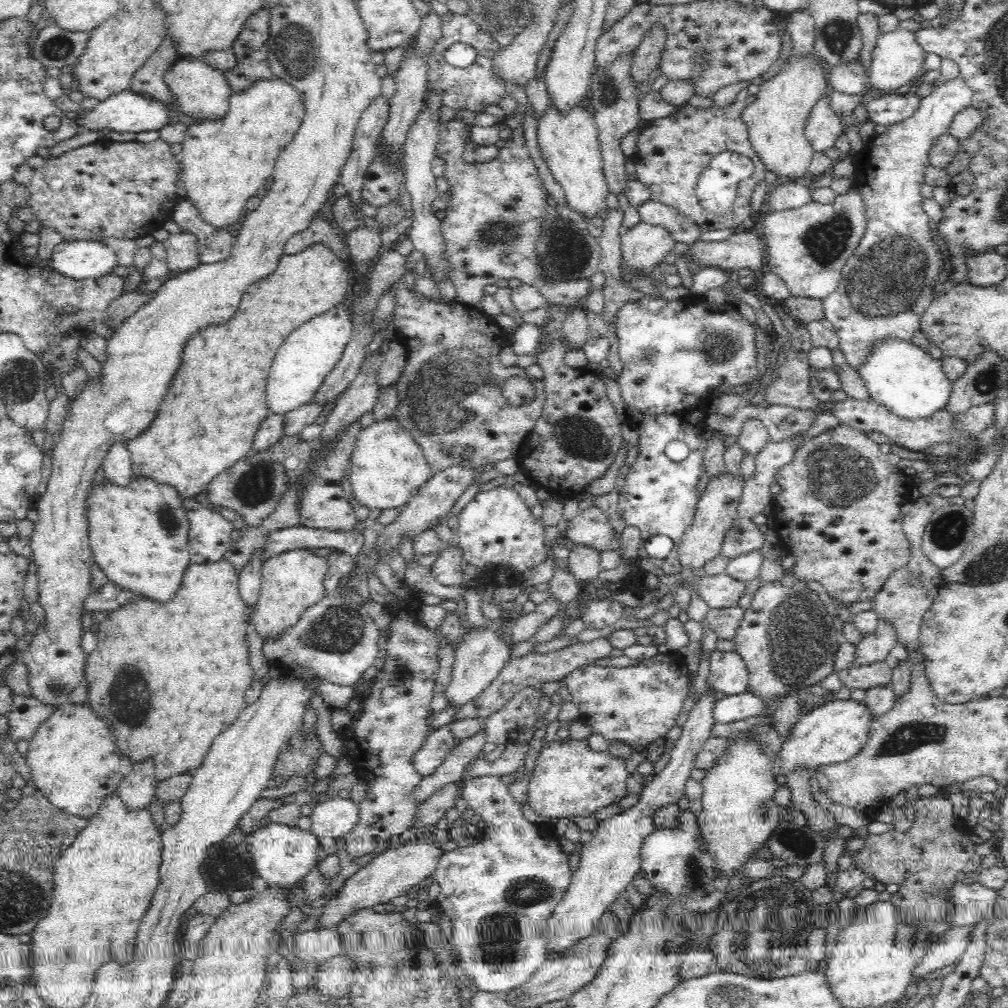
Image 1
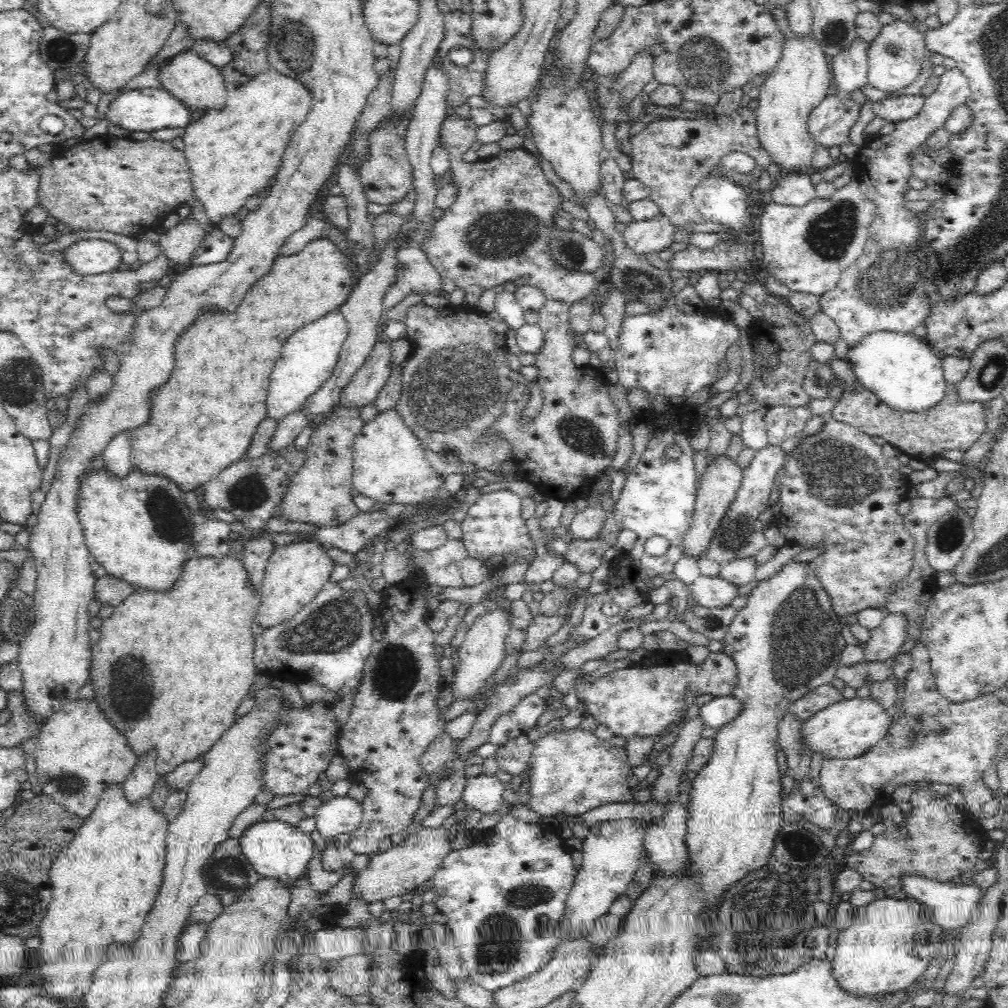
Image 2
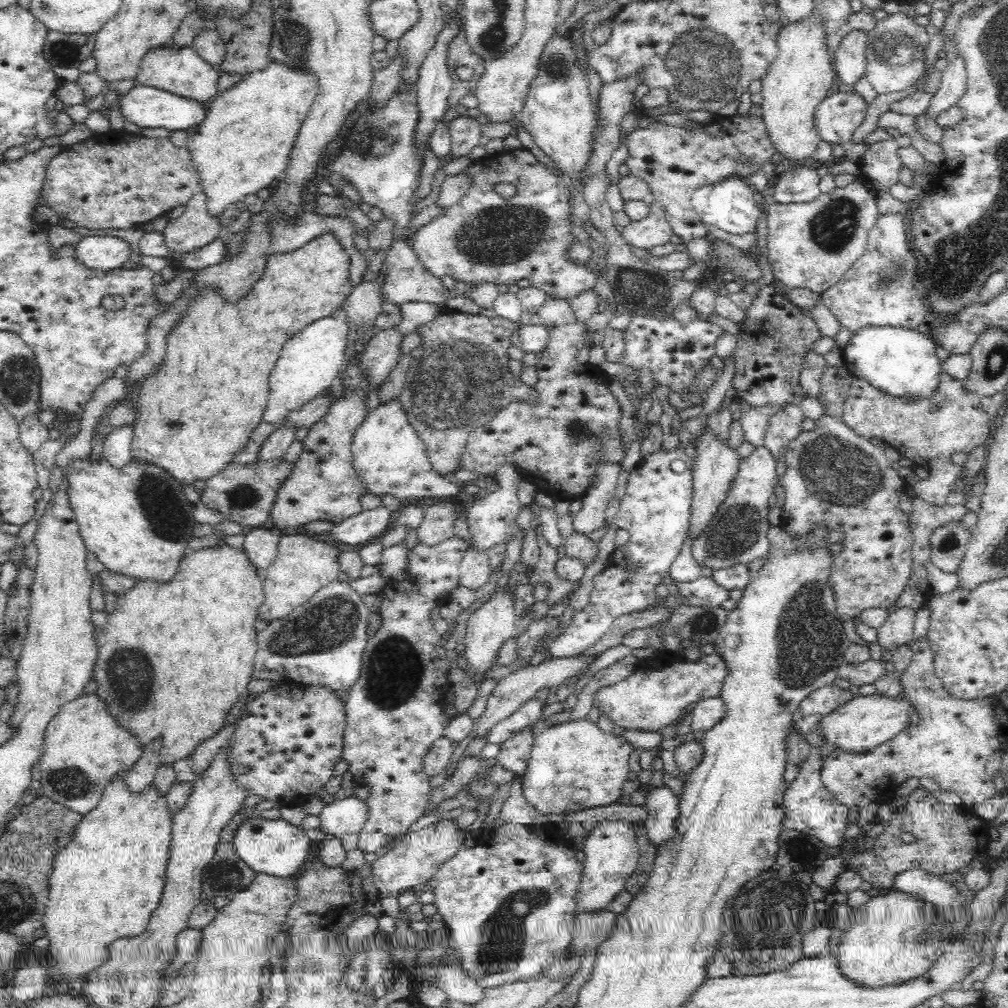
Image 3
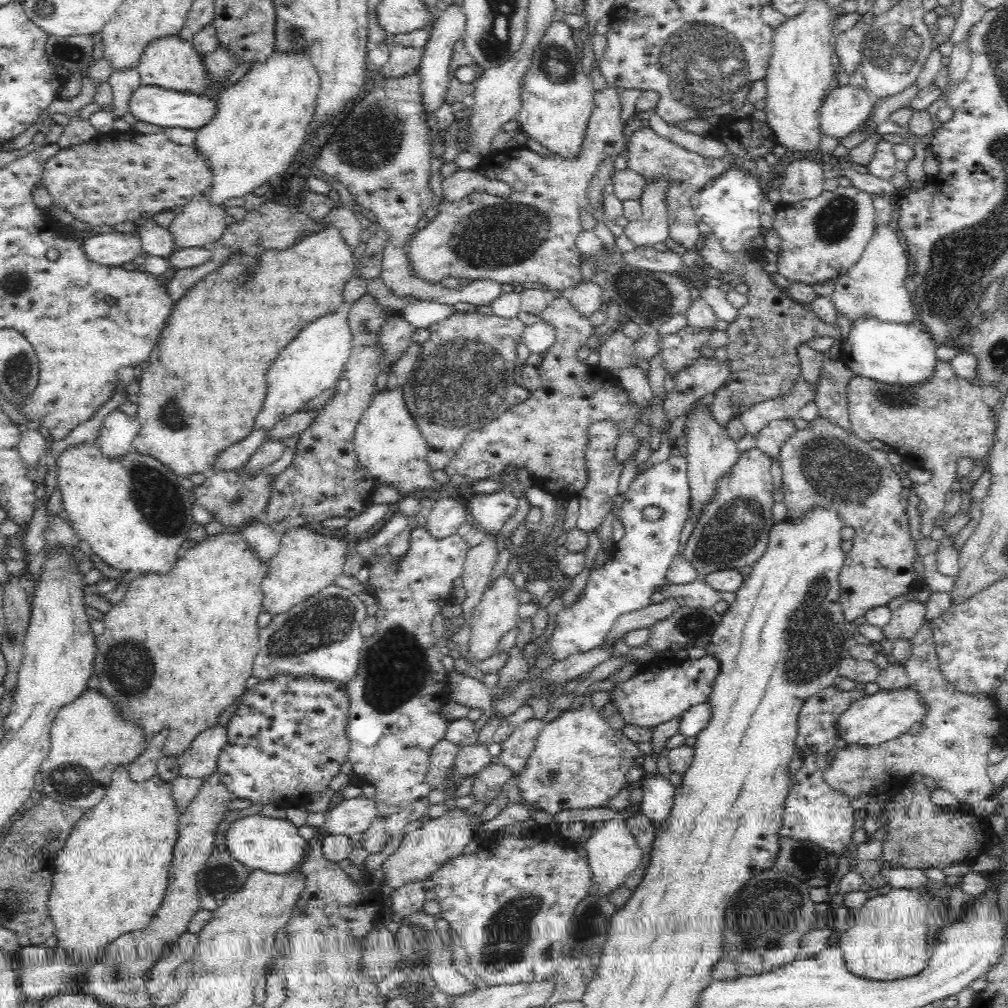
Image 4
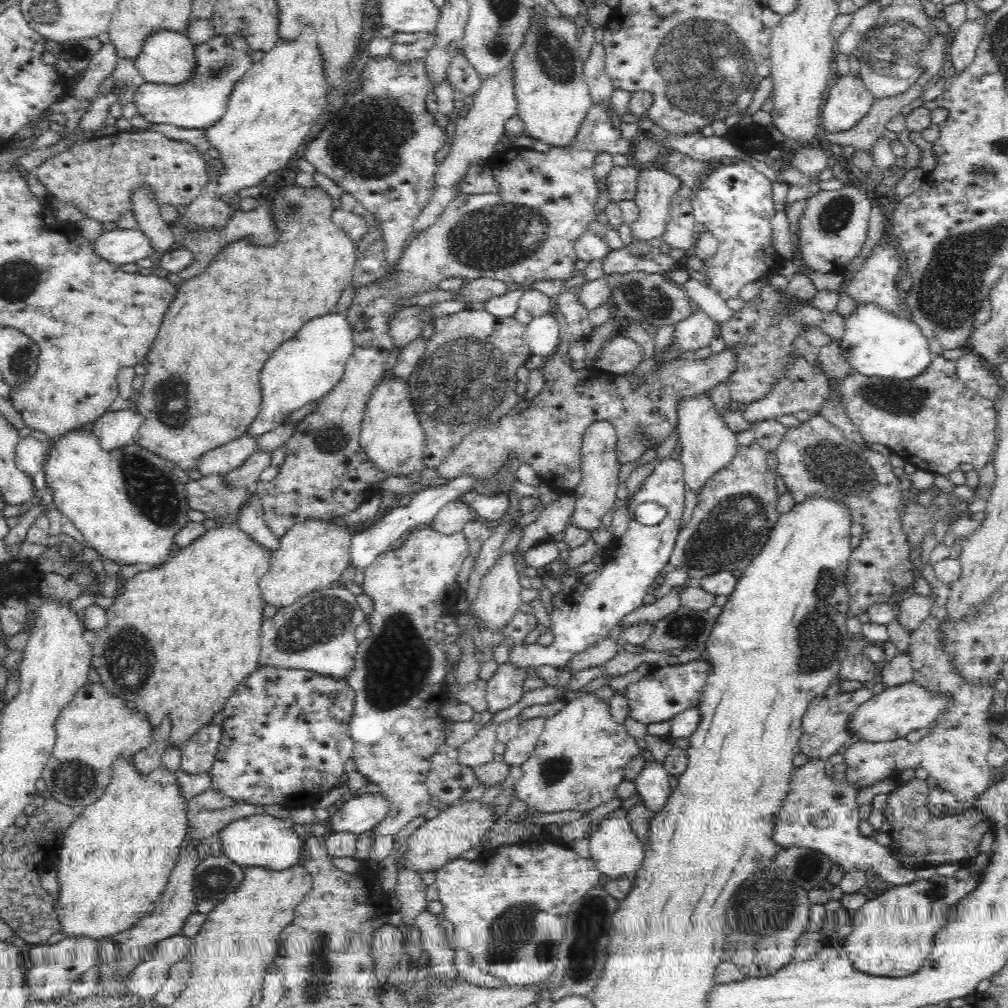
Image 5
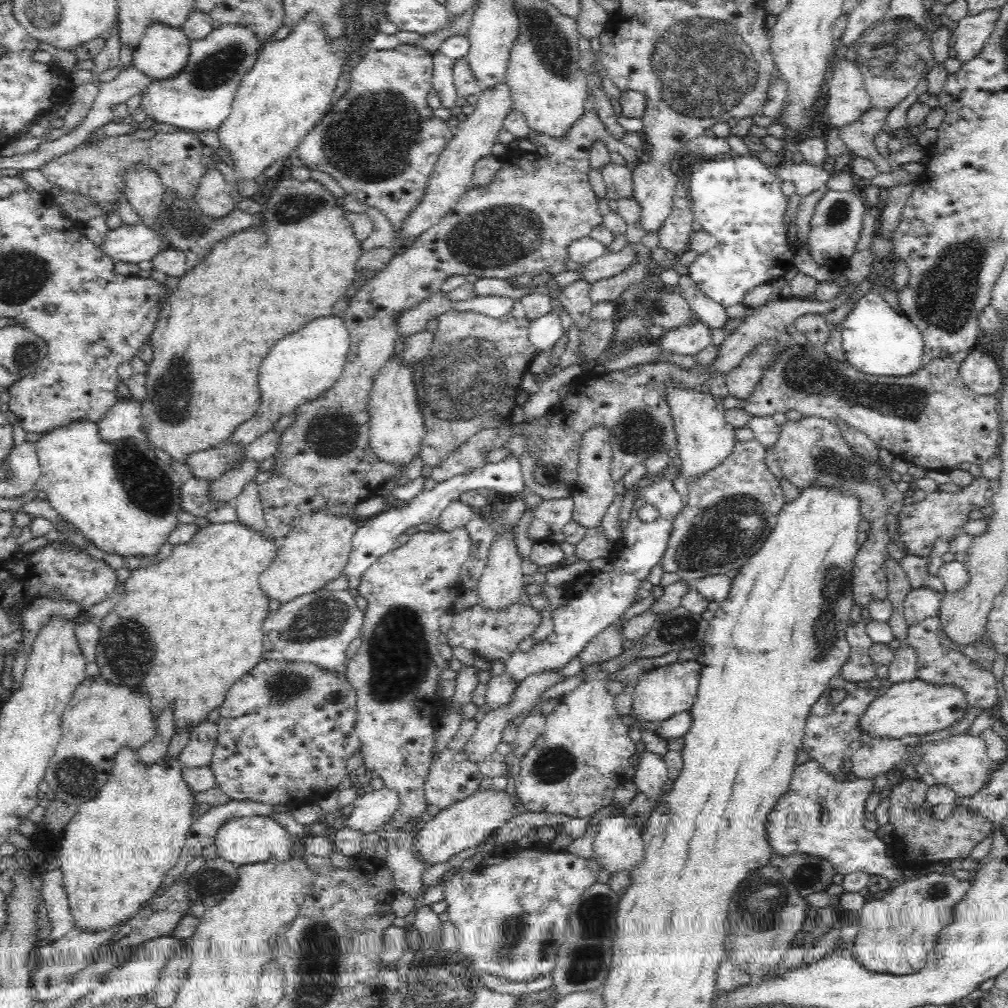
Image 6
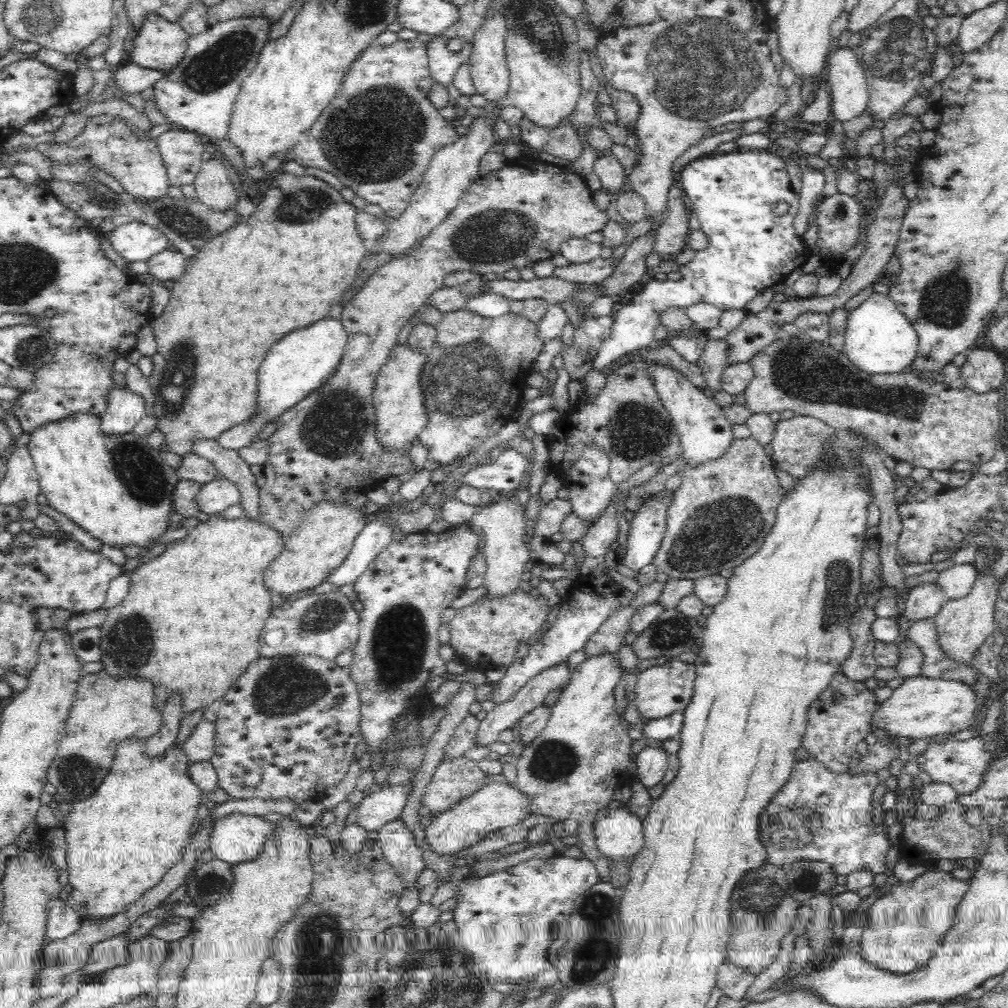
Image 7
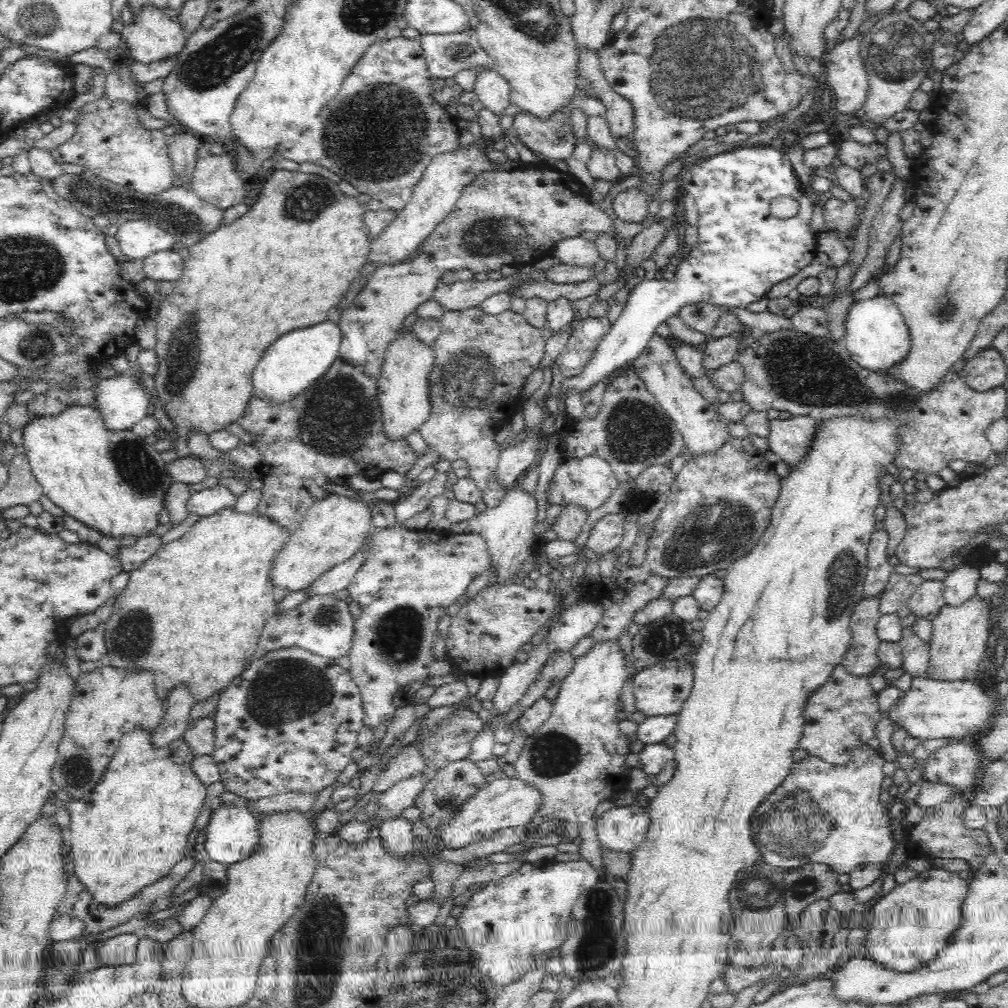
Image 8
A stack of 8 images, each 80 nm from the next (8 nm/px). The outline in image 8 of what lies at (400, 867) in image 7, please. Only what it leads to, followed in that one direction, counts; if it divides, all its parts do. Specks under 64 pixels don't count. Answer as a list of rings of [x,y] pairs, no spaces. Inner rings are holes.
[[[392,817],[379,828],[386,851],[390,855],[412,855],[416,851],[415,837],[412,836],[412,822],[403,817]]]

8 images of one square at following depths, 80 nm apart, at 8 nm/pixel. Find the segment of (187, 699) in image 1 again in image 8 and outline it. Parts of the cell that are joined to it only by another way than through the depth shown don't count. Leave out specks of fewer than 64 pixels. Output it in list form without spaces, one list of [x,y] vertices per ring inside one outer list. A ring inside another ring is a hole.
[[[232,506],[222,508],[222,510],[216,511],[212,516],[200,518],[184,535],[175,541],[161,545],[156,550],[156,554],[142,563],[140,568],[130,571],[127,584],[119,592],[114,610],[103,629],[107,648],[107,654],[104,658],[107,660],[104,663],[114,668],[149,670],[153,672],[157,695],[164,699],[167,698],[168,692],[172,691],[176,684],[186,684],[196,703],[205,700],[208,696],[212,696],[214,692],[222,691],[228,687],[230,682],[241,674],[243,671],[242,666],[244,666],[246,660],[254,654],[267,620],[274,615],[274,607],[276,607],[277,602],[274,601],[274,586],[269,577],[270,569],[276,555],[281,551],[291,534],[292,532],[287,530],[287,528],[283,528],[275,520],[271,520],[257,511],[250,513],[238,512]]]

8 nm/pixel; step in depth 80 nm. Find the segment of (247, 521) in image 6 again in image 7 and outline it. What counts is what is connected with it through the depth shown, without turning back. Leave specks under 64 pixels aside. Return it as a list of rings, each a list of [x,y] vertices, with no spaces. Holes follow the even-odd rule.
[[[202,439],[193,444],[192,452],[209,460],[217,468],[218,473],[237,487],[243,508],[243,518],[258,522],[259,488],[249,469],[250,465],[240,458],[238,451],[225,449],[216,443],[216,439]]]

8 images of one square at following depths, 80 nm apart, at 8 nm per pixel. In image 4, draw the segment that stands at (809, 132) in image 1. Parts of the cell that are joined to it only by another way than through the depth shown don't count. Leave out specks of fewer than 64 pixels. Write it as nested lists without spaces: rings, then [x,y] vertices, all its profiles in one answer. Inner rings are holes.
[[[850,84],[835,85],[819,108],[819,123],[823,135],[845,138],[870,116],[875,98],[862,88]]]

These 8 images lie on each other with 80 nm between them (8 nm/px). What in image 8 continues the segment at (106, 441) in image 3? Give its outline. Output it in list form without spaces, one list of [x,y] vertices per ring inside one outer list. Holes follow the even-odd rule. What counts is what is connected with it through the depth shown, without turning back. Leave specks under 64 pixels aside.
[[[130,372],[117,374],[106,380],[99,380],[94,384],[94,394],[94,404],[102,414],[104,425],[108,430],[131,431],[135,424],[151,412],[149,404],[152,398],[149,392],[146,392],[146,389],[140,385],[138,376],[130,374]]]

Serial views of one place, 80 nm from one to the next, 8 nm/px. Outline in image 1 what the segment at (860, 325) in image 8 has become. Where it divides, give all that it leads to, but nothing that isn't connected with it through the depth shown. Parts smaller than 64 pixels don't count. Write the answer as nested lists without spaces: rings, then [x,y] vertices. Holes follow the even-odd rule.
[[[882,339],[869,352],[869,358],[865,364],[861,365],[858,375],[864,382],[869,396],[886,408],[887,411],[902,419],[927,419],[935,415],[947,405],[953,389],[953,383],[946,379],[941,362],[932,358],[928,352],[925,352],[924,349],[910,340]]]

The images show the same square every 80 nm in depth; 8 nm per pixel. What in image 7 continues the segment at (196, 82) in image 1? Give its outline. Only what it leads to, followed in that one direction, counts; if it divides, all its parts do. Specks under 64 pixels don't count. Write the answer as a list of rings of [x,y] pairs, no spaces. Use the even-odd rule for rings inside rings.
[[[149,14],[133,39],[130,58],[144,68],[167,72],[182,60],[188,38],[177,22]]]

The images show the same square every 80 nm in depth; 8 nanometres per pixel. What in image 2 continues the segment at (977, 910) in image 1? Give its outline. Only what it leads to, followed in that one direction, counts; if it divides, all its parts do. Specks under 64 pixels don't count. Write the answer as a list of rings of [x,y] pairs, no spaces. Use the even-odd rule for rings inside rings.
[[[910,875],[902,878],[902,893],[909,895],[915,902],[924,904],[924,907],[931,911],[933,921],[944,928],[944,930],[959,929],[959,927],[968,924],[968,918],[973,916],[975,905],[981,900],[983,890],[976,886],[954,884],[949,881],[940,883],[940,881],[932,881],[918,877],[918,875]]]

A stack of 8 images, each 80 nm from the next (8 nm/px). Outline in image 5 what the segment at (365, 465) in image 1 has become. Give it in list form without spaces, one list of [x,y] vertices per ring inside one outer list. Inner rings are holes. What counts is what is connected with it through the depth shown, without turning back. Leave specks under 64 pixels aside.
[[[392,375],[381,377],[371,393],[364,412],[362,432],[359,443],[367,459],[386,476],[403,475],[414,483],[423,482],[420,472],[424,470],[422,462],[425,451],[425,434],[410,398],[410,387],[404,379]]]

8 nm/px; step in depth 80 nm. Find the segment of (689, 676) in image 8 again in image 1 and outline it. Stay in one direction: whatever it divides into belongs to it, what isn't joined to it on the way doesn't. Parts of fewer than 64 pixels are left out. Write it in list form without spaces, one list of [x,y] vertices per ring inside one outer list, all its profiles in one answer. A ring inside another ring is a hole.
[[[712,651],[708,661],[709,674],[705,679],[707,688],[723,692],[725,696],[745,692],[749,686],[749,671],[738,653]],[[658,653],[658,662],[650,662],[650,659],[639,661],[638,666],[628,666],[623,668],[582,668],[574,669],[565,676],[566,684],[571,692],[574,702],[580,708],[580,718],[584,718],[594,732],[602,734],[606,740],[622,740],[628,746],[646,746],[654,742],[656,738],[662,738],[674,726],[676,716],[680,714],[682,706],[688,704],[686,696],[686,684],[691,676],[685,664],[670,664],[671,657]]]

